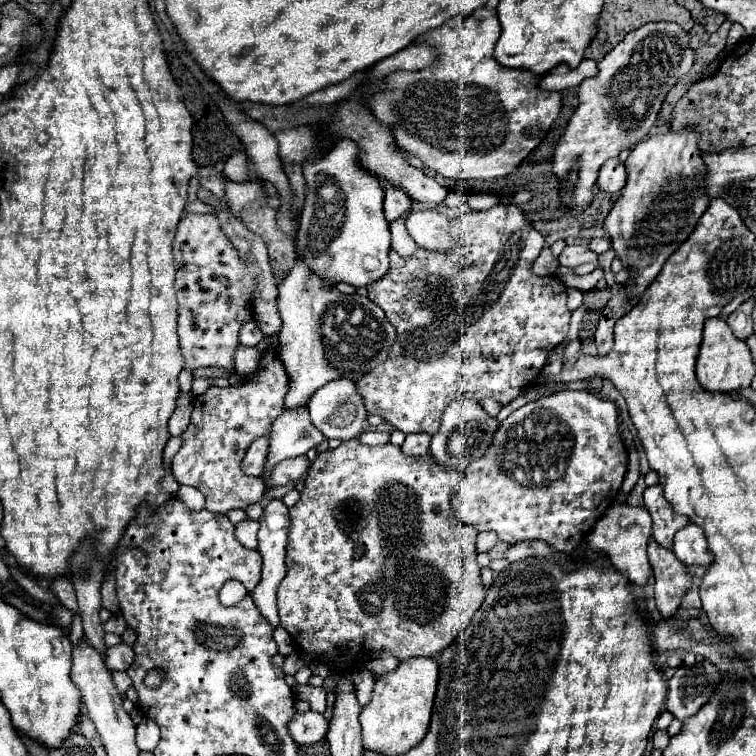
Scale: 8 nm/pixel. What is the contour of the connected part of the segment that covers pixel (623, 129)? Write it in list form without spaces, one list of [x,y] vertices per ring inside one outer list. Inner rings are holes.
[[[648,22],[628,32],[628,36],[598,62],[598,74],[578,86],[578,106],[556,146],[552,168],[562,180],[578,160],[580,176],[574,184],[574,194],[562,188],[562,202],[572,208],[574,214],[590,204],[600,166],[648,136],[668,90],[674,88],[680,78],[688,76],[694,62],[696,52],[690,48],[690,32],[676,22]]]

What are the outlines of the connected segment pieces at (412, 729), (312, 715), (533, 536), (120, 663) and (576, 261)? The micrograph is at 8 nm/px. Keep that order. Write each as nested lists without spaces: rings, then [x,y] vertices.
[[[408,658],[400,666],[376,680],[372,700],[360,712],[362,742],[366,750],[376,750],[382,754],[402,754],[416,746],[428,726],[432,704],[438,688],[438,662],[436,658]]]
[[[308,710],[304,714],[294,714],[288,724],[288,730],[298,744],[314,744],[326,736],[328,726],[330,722],[324,718],[324,714]]]
[[[564,390],[514,410],[500,424],[488,456],[466,468],[464,484],[454,498],[454,510],[460,522],[474,526],[478,532],[494,530],[506,544],[544,540],[558,552],[570,554],[618,500],[626,470],[628,450],[620,438],[616,404],[600,400],[588,390]]]
[[[118,644],[118,646],[112,646],[106,650],[106,666],[110,670],[126,670],[134,660],[134,652],[128,644]]]
[[[566,246],[562,250],[562,254],[558,256],[558,262],[560,266],[566,266],[566,268],[576,268],[580,264],[596,264],[598,262],[598,254],[592,252],[590,248],[586,246]]]

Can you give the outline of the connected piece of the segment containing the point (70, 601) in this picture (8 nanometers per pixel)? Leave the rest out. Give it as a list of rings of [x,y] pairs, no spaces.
[[[57,577],[50,582],[50,590],[59,598],[62,605],[74,614],[80,615],[73,584],[67,577]]]

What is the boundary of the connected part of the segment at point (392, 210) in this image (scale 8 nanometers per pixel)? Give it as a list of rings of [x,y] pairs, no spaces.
[[[386,188],[386,198],[384,198],[384,214],[386,214],[386,220],[392,222],[396,220],[398,216],[402,216],[406,210],[410,210],[412,206],[412,200],[408,200],[406,192],[400,190],[400,188]]]

